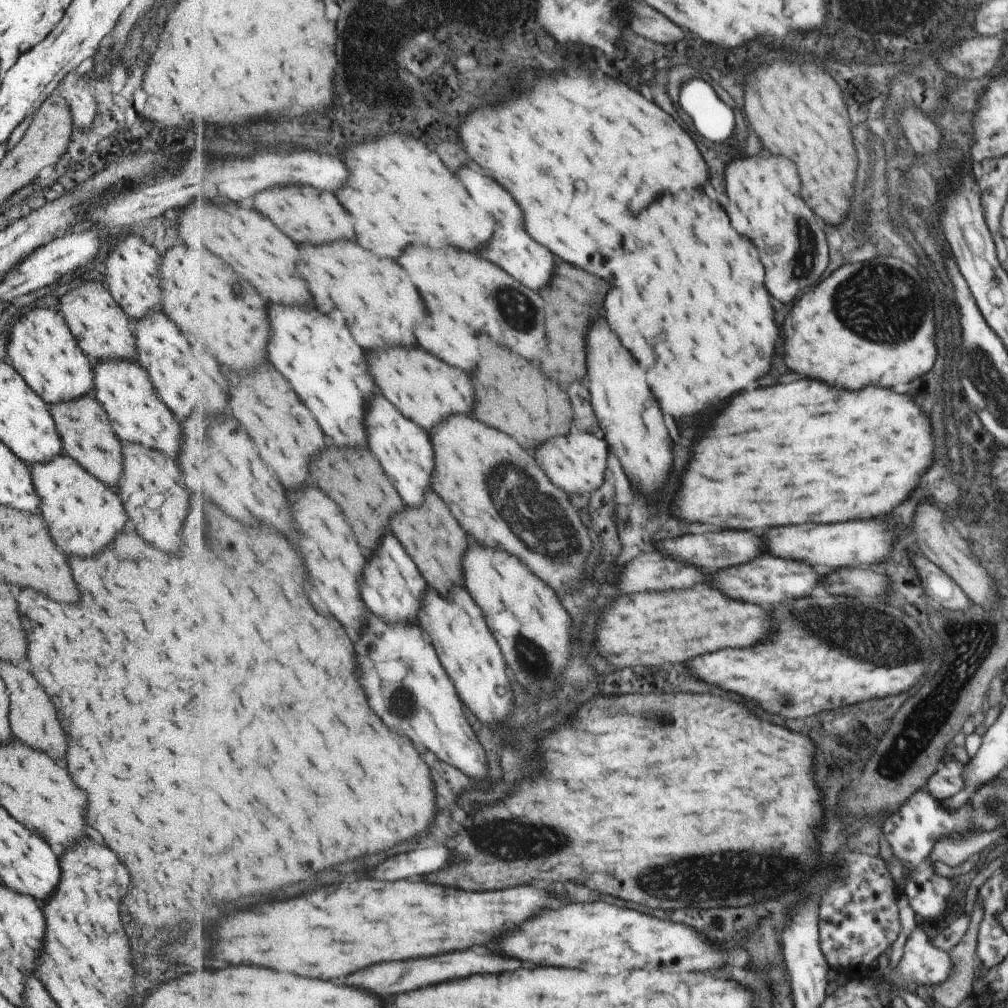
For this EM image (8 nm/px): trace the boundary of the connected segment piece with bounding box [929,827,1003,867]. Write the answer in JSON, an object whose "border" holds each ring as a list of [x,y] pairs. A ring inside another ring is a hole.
{"border":[[[998,827],[995,831],[969,836],[969,838],[949,838],[943,836],[936,840],[929,858],[931,862],[939,860],[947,866],[957,866],[972,854],[984,853],[991,848],[995,840],[1003,834],[1003,829]]]}

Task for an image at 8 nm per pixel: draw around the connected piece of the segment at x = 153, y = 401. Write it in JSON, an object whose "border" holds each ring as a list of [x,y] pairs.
{"border":[[[109,359],[92,361],[93,386],[91,395],[100,404],[119,441],[127,441],[149,448],[157,448],[167,456],[175,456],[181,430],[175,424],[167,406],[157,398],[147,373],[135,360]]]}

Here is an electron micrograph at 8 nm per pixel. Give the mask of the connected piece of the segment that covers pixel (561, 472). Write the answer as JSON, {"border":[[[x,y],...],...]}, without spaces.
{"border":[[[573,429],[567,436],[558,436],[547,439],[546,443],[539,446],[537,460],[543,464],[543,470],[550,476],[556,485],[559,485],[568,494],[587,495],[587,492],[597,490],[607,472],[607,460],[609,460],[609,446],[607,442],[594,433],[579,432]]]}

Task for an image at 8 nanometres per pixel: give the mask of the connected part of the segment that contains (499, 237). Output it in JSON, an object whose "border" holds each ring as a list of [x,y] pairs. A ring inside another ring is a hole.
{"border":[[[463,166],[457,172],[457,176],[465,188],[471,188],[471,196],[475,196],[479,200],[479,204],[483,204],[495,216],[495,222],[497,222],[497,232],[491,238],[491,242],[487,242],[483,246],[481,256],[489,258],[493,264],[501,266],[505,272],[509,272],[511,276],[515,276],[519,282],[529,288],[537,292],[544,289],[554,275],[557,256],[553,256],[553,252],[549,248],[541,246],[537,240],[533,240],[529,236],[529,232],[525,230],[525,224],[523,224],[523,212],[517,206],[517,202],[513,200],[513,196],[503,186],[499,186],[497,180],[493,180],[481,172],[475,172],[469,166]]]}

